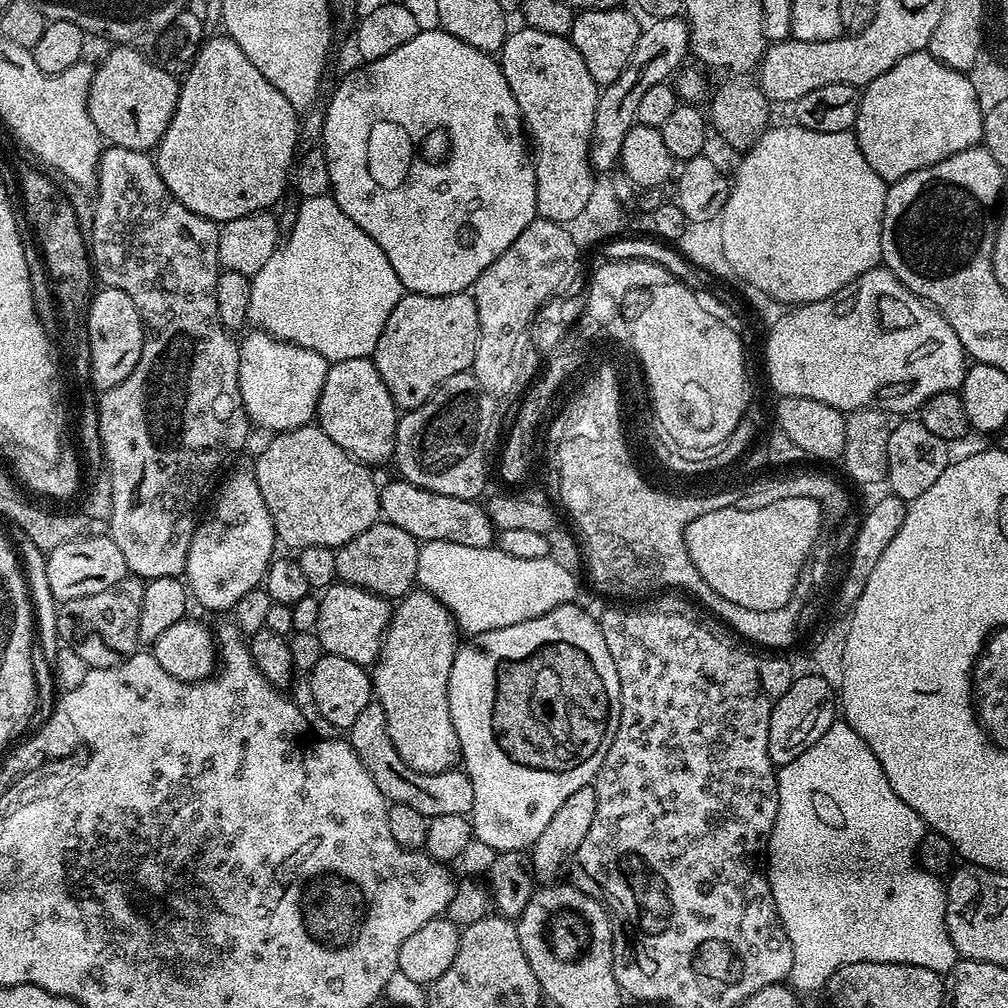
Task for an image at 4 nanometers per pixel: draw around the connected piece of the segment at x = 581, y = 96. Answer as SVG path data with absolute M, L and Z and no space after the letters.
M522 27L517 32L509 32L504 37L504 44L500 47L498 53L498 63L502 74L506 78L506 82L510 86L510 90L514 94L514 98L520 107L520 115L522 117L523 127L526 129L527 135L536 139L536 152L534 148L534 163L536 165L536 214L539 219L549 220L550 222L558 222L565 226L571 225L571 220L576 220L580 215L588 212L588 203L594 191L594 169L588 159L588 139L592 136L592 127L594 126L594 118L596 117L596 107L598 106L598 98L600 97L598 86L594 82L594 78L590 78L590 70L586 70L586 62L582 62L582 54L578 54L578 50L574 47L571 39L566 36L555 36L554 34L542 34L542 30L534 30L530 27Z

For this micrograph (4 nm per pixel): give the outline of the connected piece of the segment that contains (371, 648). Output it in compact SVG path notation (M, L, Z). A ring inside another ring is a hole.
M343 582L323 589L319 601L318 622L314 631L325 653L338 654L338 658L350 658L350 662L365 666L375 664L380 659L380 645L392 621L393 605L383 596Z

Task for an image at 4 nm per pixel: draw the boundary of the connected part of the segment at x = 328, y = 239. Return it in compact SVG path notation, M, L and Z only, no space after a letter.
M331 195L309 196L299 202L301 204L296 212L296 221L289 232L287 229L282 250L277 250L270 262L266 262L266 266L262 266L262 270L255 274L250 290L249 321L276 339L301 344L304 348L322 354L330 362L371 357L376 351L382 326L386 326L386 318L390 318L394 306L398 306L406 290L400 284L398 274L394 274L390 258L382 254L378 242L374 242L366 230L346 218Z

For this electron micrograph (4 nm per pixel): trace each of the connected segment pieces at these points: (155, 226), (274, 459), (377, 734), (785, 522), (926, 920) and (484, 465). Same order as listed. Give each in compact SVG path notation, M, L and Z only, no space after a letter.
M117 144L105 147L100 154L100 166L94 185L95 192L96 209L92 212L92 236L90 232L90 255L91 263L94 265L95 279L103 287L122 290L122 294L130 294L130 302L134 302L140 315L140 321L144 324L144 345L142 354L138 358L138 366L134 366L134 370L130 370L130 374L126 374L126 378L122 382L118 382L118 386L105 388L99 393L100 441L104 447L104 464L106 468L109 468L107 477L112 491L107 535L112 537L118 550L122 550L122 558L126 558L126 566L131 575L139 576L145 582L154 578L183 577L186 554L190 550L192 534L198 523L196 511L199 510L204 495L208 491L210 491L209 493L213 491L214 485L221 475L220 467L235 452L243 450L244 443L248 440L248 428L250 429L250 421L240 401L240 387L238 386L240 346L234 339L233 333L224 328L218 318L216 283L222 271L218 258L220 229L217 221L207 220L204 216L194 214L194 210L186 210L186 206L182 206L182 202L178 202L178 198L174 198L174 194L170 194L166 182L162 182L162 174L158 174L155 159L148 152L126 150Z
M315 423L304 424L289 432L277 432L269 440L272 441L261 450L254 467L258 490L262 490L262 502L266 502L266 510L270 510L276 539L283 547L285 544L293 550L306 546L341 548L350 542L350 538L358 538L362 530L381 519L380 488L372 477L373 469L346 454L346 450Z
M375 702L368 704L358 714L352 728L347 729L346 739L358 754L362 766L374 778L374 786L382 790L384 799L402 806L411 806L418 814L426 817L442 814L458 814L468 816L474 806L474 786L468 773L463 770L449 770L438 774L426 774L410 767L394 750L394 742L390 742L390 734L386 726L386 714L382 706Z
M778 498L778 502L758 506L758 510L735 506L711 510L686 526L686 550L689 551L690 562L711 591L749 610L778 610L791 602L795 586L800 582L800 571L808 564L821 539L820 523L824 516L820 512L823 512L822 505L814 498Z
M834 722L794 762L783 765L776 773L776 785L778 786L778 814L774 822L774 830L768 839L768 850L766 853L766 871L772 897L776 903L776 909L780 915L782 926L792 943L792 974L790 984L797 993L816 992L827 985L830 974L834 974L842 966L850 962L894 962L895 964L913 964L914 966L926 966L926 970L946 974L956 965L957 955L954 942L950 942L950 934L946 926L946 902L948 893L941 877L930 874L920 865L918 859L918 849L920 839L924 837L926 825L922 817L917 812L910 810L898 794L894 794L894 786L886 782L886 774L882 774L882 766L878 758L854 734L850 725L843 722Z
M471 371L460 372L450 378L425 404L405 411L397 419L394 453L394 465L400 471L397 473L414 486L425 488L434 494L479 501L485 495L484 487L488 484L488 463L491 460L493 463L494 453L498 448L496 435L500 432L500 420L496 417L496 404L497 397L482 390Z

